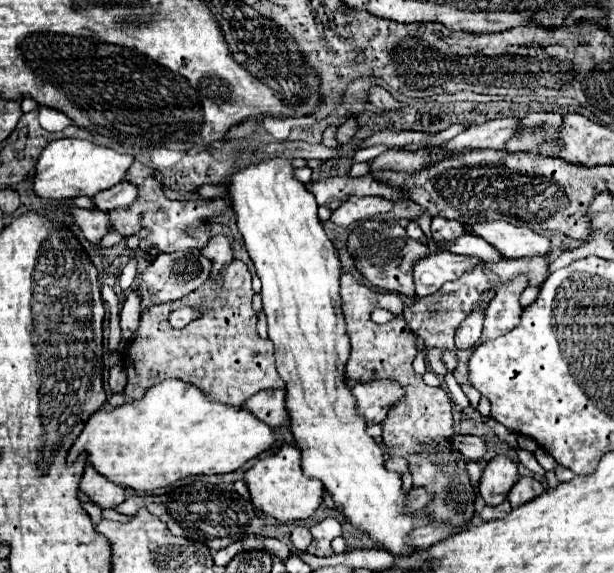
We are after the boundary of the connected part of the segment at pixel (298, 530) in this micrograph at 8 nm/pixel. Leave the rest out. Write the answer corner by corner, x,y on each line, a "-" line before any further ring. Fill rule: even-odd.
294,527
294,531
290,533
290,541
292,541
292,545
294,545
294,549
298,549
298,551
306,551
306,547
310,545
310,541
312,541
312,535
310,535
310,531
306,529
306,527

